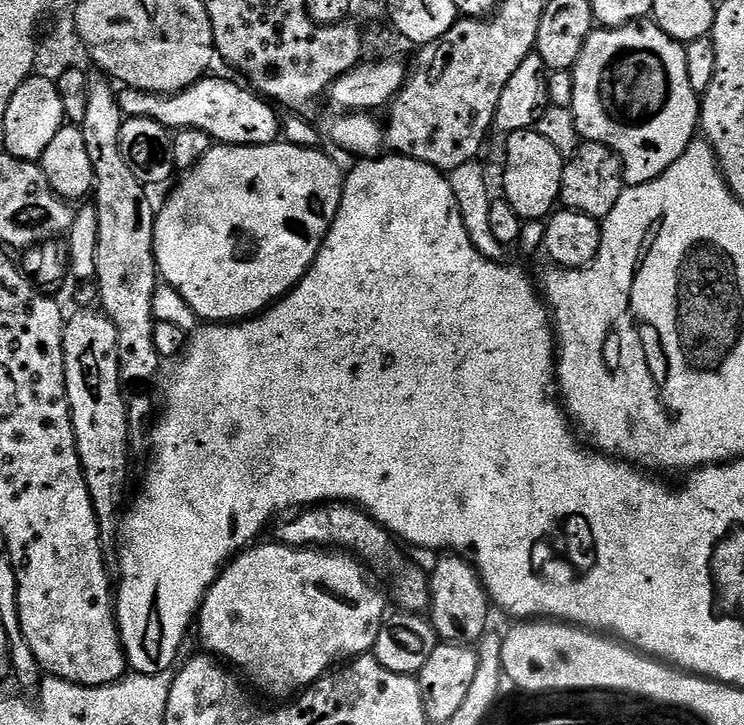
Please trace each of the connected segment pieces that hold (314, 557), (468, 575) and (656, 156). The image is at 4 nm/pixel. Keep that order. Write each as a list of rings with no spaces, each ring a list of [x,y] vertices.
[[[275,542],[263,543],[257,543],[235,557],[221,571],[220,576],[212,583],[212,587],[208,589],[208,593],[204,596],[204,602],[201,604],[198,613],[200,640],[208,647],[205,649],[211,655],[227,662],[229,665],[237,664],[262,691],[269,692],[272,696],[288,696],[284,698],[292,698],[301,690],[311,688],[316,681],[328,675],[330,670],[337,667],[338,662],[351,661],[353,658],[371,653],[375,649],[380,628],[384,625],[386,613],[389,611],[389,609],[387,610],[388,600],[372,585],[372,580],[368,577],[367,570],[363,568],[365,565],[347,551],[321,550],[320,548],[291,548],[285,544]]]
[[[444,554],[430,568],[428,585],[432,591],[430,619],[436,627],[437,637],[449,644],[475,645],[482,638],[486,614],[490,607],[488,591],[471,560],[460,554]]]
[[[645,18],[621,28],[597,27],[586,38],[576,67],[571,69],[574,78],[571,111],[577,130],[585,141],[605,144],[616,152],[624,167],[625,185],[645,184],[658,178],[697,139],[700,100],[686,74],[684,49],[685,45],[667,36],[655,20]]]

